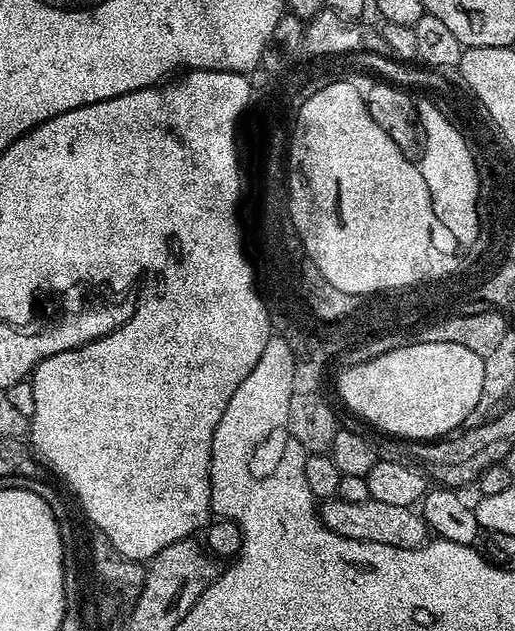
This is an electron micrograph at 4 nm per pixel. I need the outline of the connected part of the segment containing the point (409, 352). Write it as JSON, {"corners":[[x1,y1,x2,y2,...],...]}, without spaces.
{"corners":[[465,345,397,349,395,355,356,365,355,371,347,371,341,380,343,395,347,395,347,403,355,407,363,423,372,423,391,435,403,435,399,437,407,441,434,441,458,432,471,419,481,397,481,385,485,385,483,360,484,356,473,353,473,349,465,349]]}

